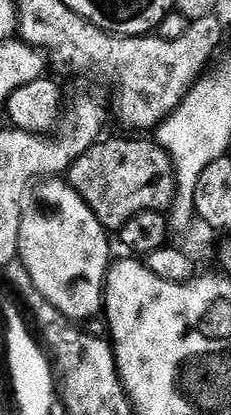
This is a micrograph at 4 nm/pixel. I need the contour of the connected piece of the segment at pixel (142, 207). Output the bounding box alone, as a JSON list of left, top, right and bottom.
[76,137,177,231]

